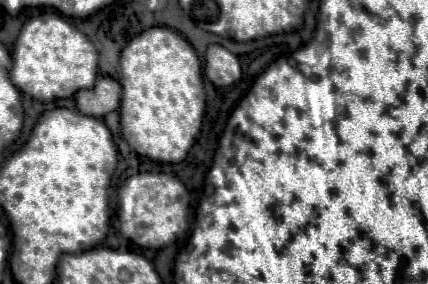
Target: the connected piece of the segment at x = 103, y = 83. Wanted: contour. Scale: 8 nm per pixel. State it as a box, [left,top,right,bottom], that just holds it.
[75,76,121,118]

